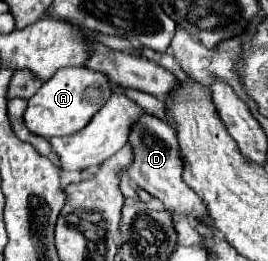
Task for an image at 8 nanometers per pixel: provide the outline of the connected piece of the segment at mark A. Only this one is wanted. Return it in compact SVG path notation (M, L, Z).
M63 67L29 99L23 119L31 131L47 139L57 135L73 135L91 121L91 117L111 95L111 79L107 79L105 73L89 67Z

